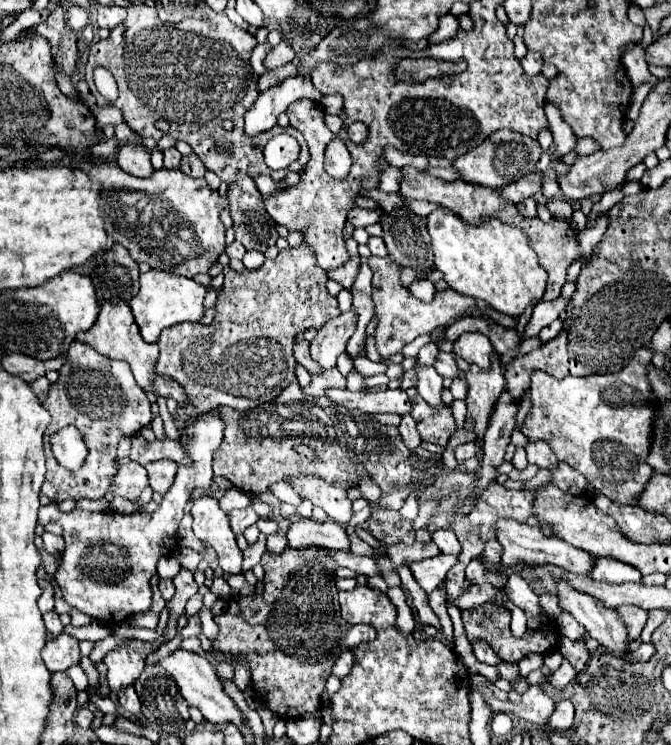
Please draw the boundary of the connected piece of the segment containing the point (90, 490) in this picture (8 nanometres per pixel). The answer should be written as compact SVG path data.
M75 340L73 346L67 352L67 360L65 366L61 366L59 370L59 380L55 384L51 384L49 388L49 396L43 404L47 410L51 410L51 418L53 420L89 420L89 434L91 434L91 456L85 458L85 464L79 470L67 470L63 468L59 462L55 462L51 448L45 446L45 456L47 456L47 476L43 482L43 494L51 498L51 502L61 502L67 498L79 500L79 498L103 498L105 492L109 490L109 482L113 478L113 474L117 472L113 468L113 458L117 456L117 444L123 436L133 436L135 432L139 432L143 426L147 426L151 422L151 408L149 408L149 400L145 396L145 392L137 386L129 364L123 360L111 360L105 358L103 354L95 352L91 346L87 346L85 342Z

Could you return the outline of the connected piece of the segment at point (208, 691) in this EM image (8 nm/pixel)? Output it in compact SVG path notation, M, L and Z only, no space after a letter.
M175 650L171 656L167 658L161 658L155 662L155 666L163 668L169 676L173 676L181 696L187 700L189 706L195 706L201 710L201 714L205 716L205 720L213 726L213 728L221 728L229 722L233 722L237 728L241 728L241 710L237 708L237 704L225 694L211 662L205 658L205 656L195 656L191 652L185 652L185 650Z

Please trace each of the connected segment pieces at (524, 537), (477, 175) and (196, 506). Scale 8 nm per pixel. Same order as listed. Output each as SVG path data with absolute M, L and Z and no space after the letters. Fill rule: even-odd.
M501 518L495 524L497 536L495 540L503 546L503 556L501 556L501 564L505 568L513 568L517 562L533 562L533 564L551 564L551 566L559 566L563 570L575 572L575 574L589 574L591 566L593 566L593 556L585 550L577 550L575 546L569 546L567 542L555 538L555 536L545 536L541 532L539 526L527 526L527 524L513 524L511 518Z
M497 130L481 146L455 158L453 168L459 172L463 182L471 182L471 184L487 186L487 188L499 188L503 184L509 184L513 180L527 176L535 168L541 152L543 150L537 140L531 140L511 130Z
M209 496L193 500L191 514L195 536L215 550L221 570L227 574L241 574L241 550L235 544L235 534L229 526L229 518L219 508L217 500Z

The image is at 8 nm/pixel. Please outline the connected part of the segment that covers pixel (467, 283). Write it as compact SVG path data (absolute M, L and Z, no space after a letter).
M437 208L435 212L431 212L427 216L427 230L431 236L435 268L445 274L445 282L459 294L471 296L475 300L485 300L497 312L509 314L513 318L519 318L523 314L523 310L531 304L531 300L543 296L545 284L547 284L547 274L539 266L537 254L529 246L529 238L521 228L509 226L497 218L485 218L481 224L471 226L471 224L463 222L461 218L457 218L453 212L449 212L445 208Z

